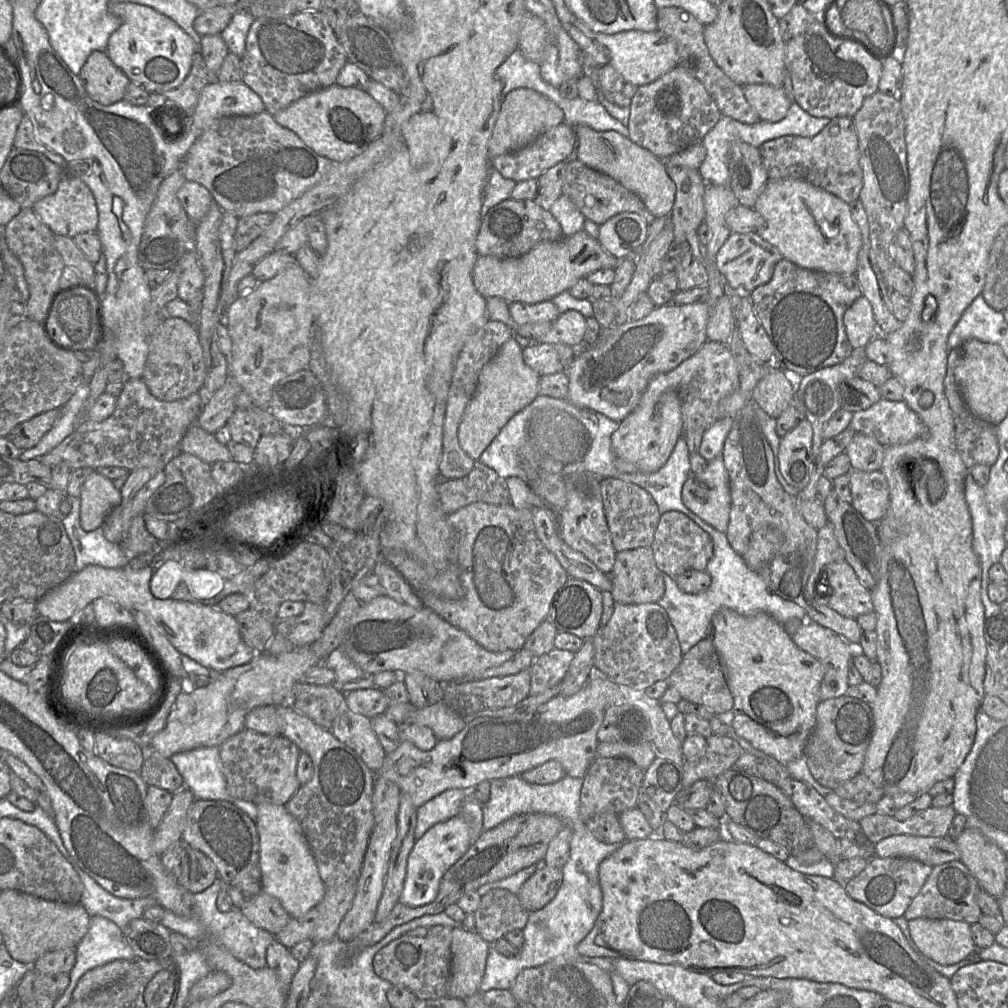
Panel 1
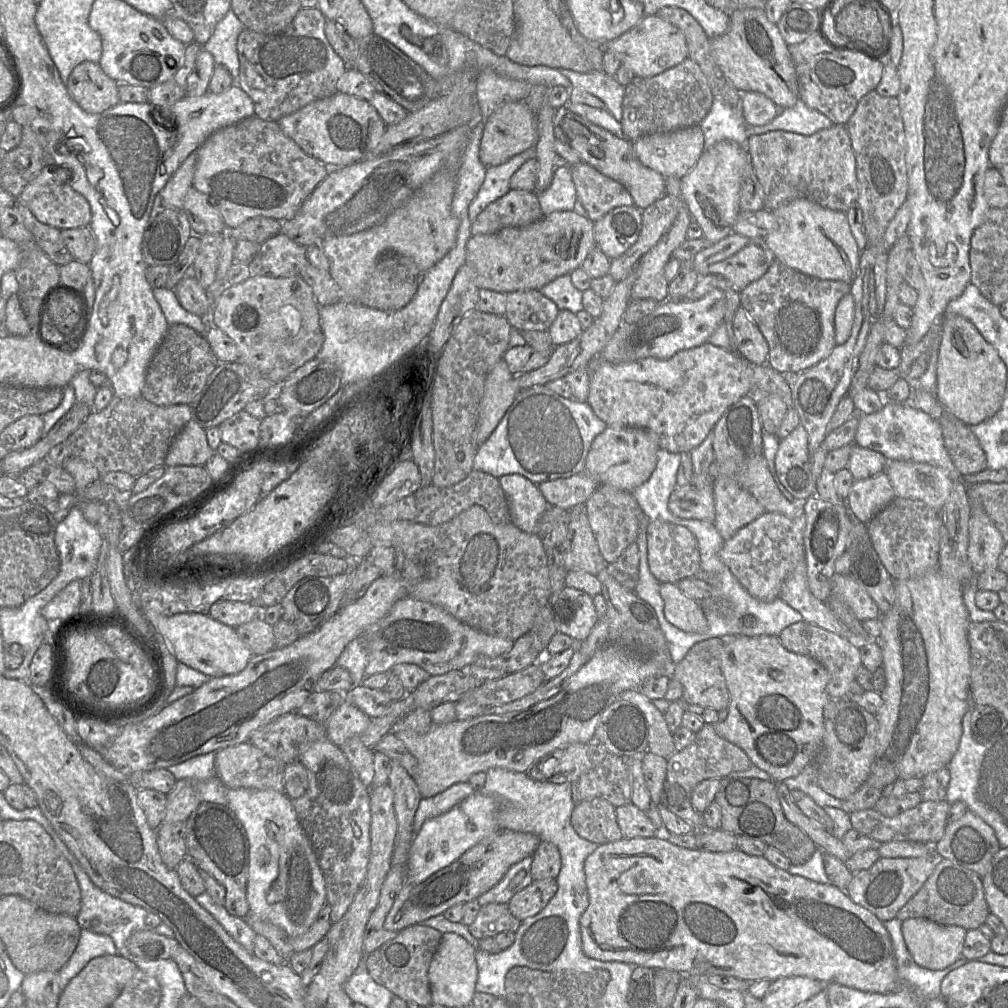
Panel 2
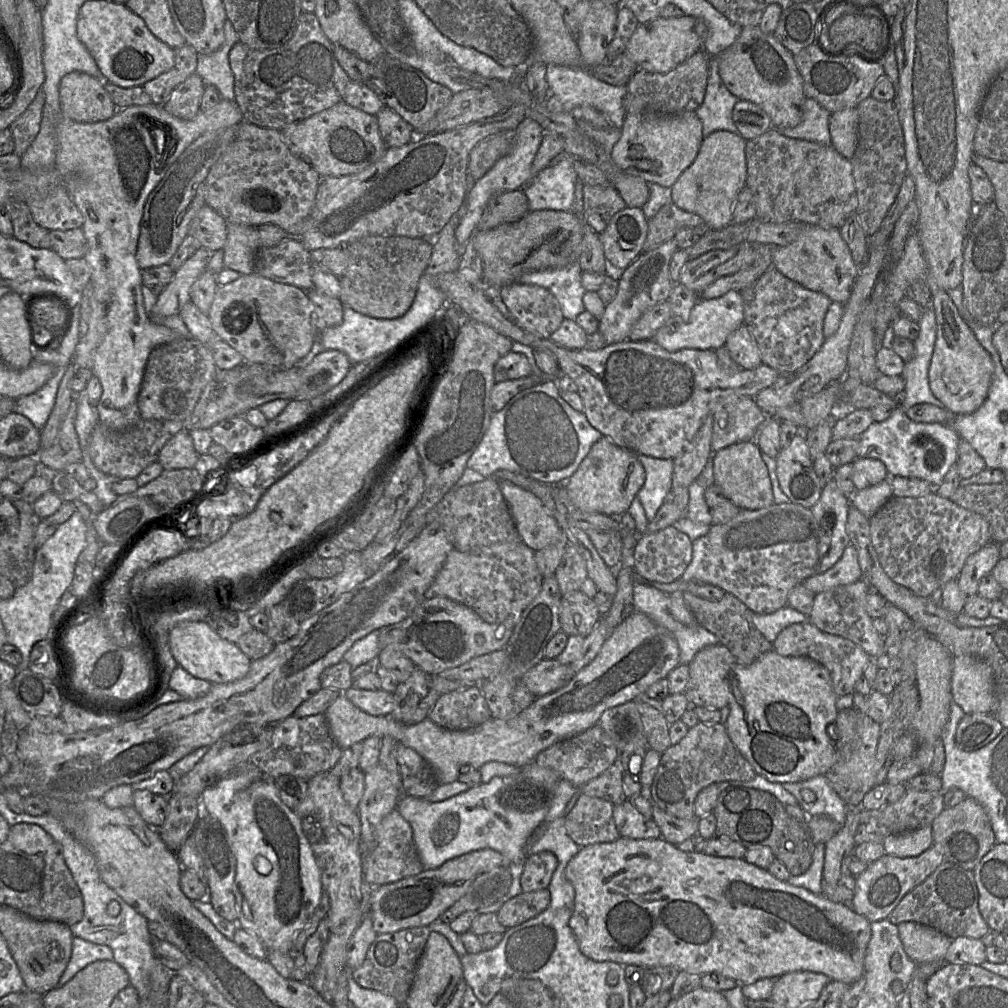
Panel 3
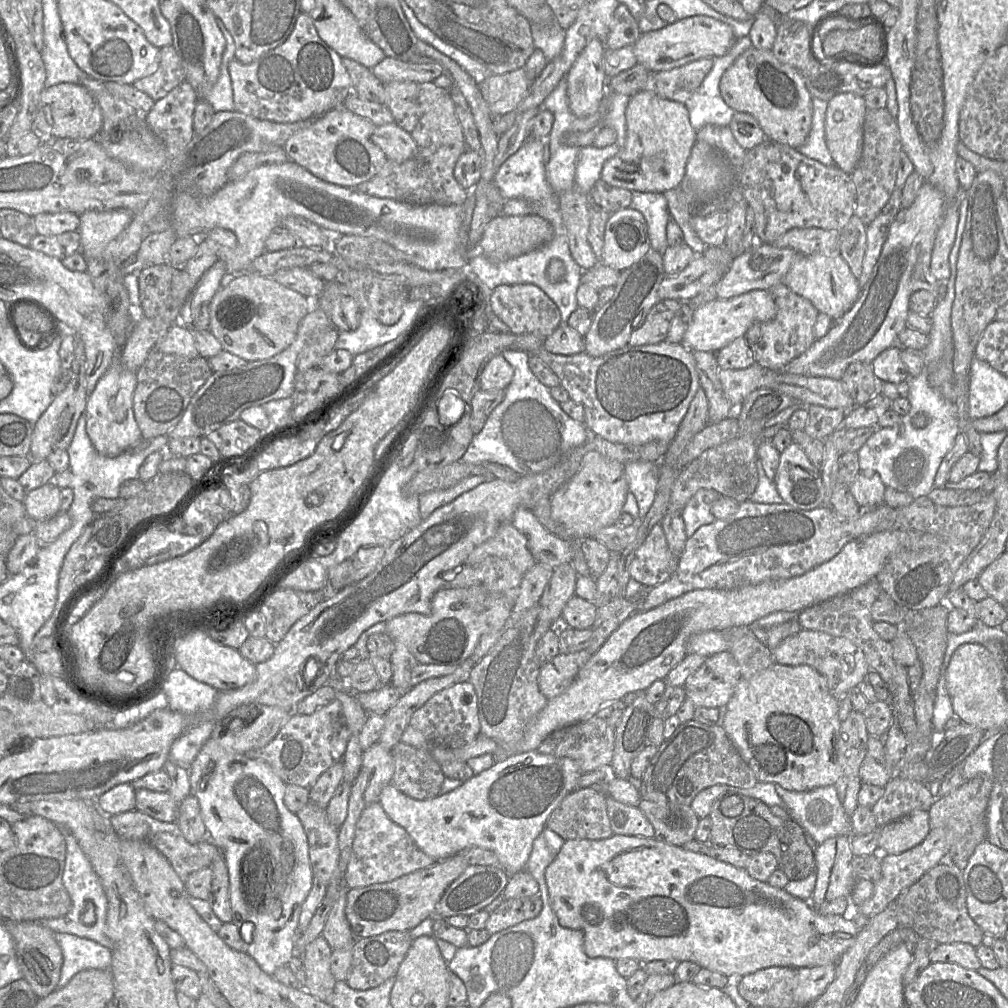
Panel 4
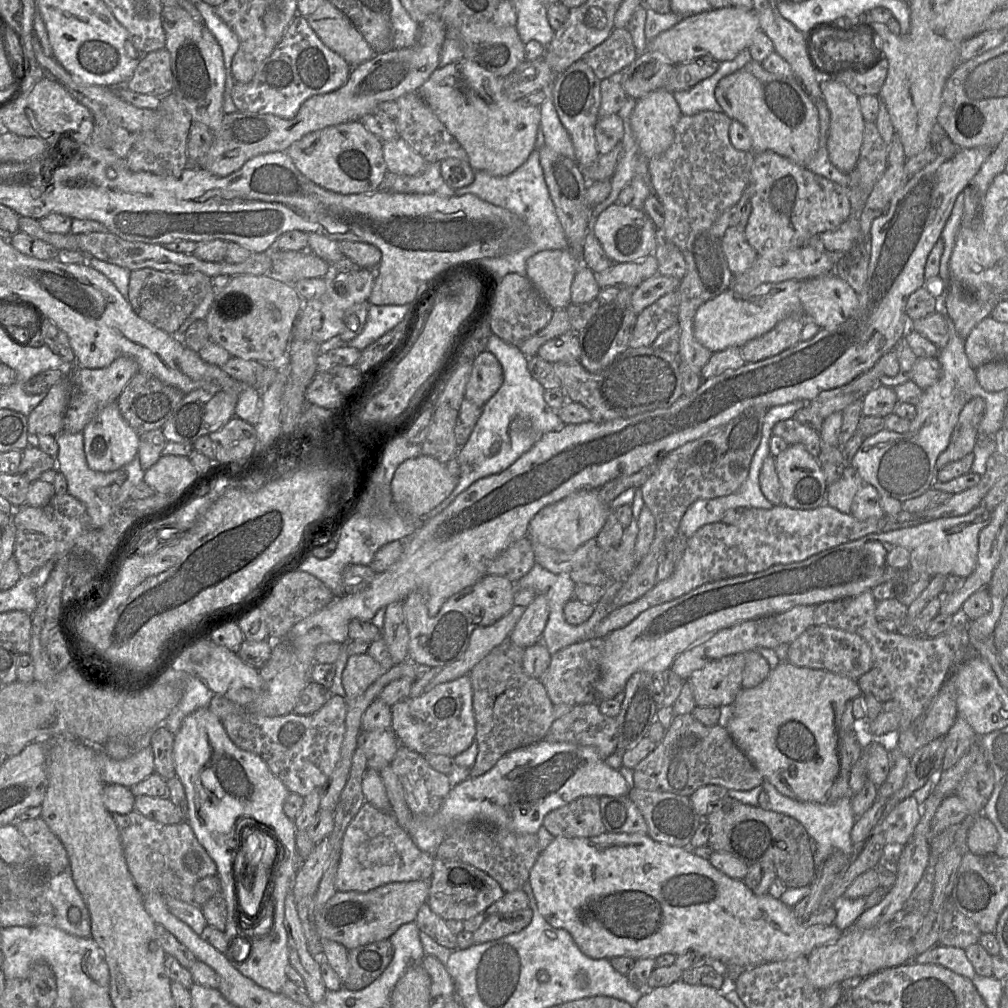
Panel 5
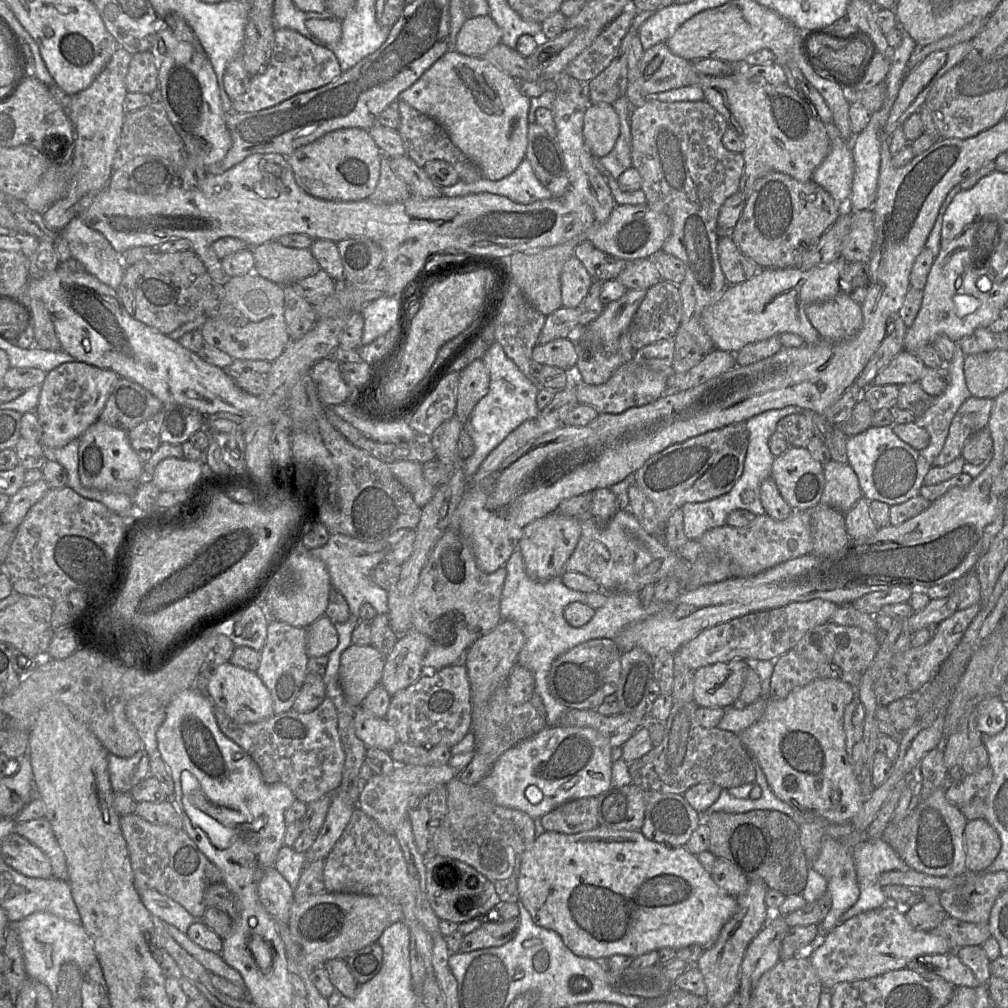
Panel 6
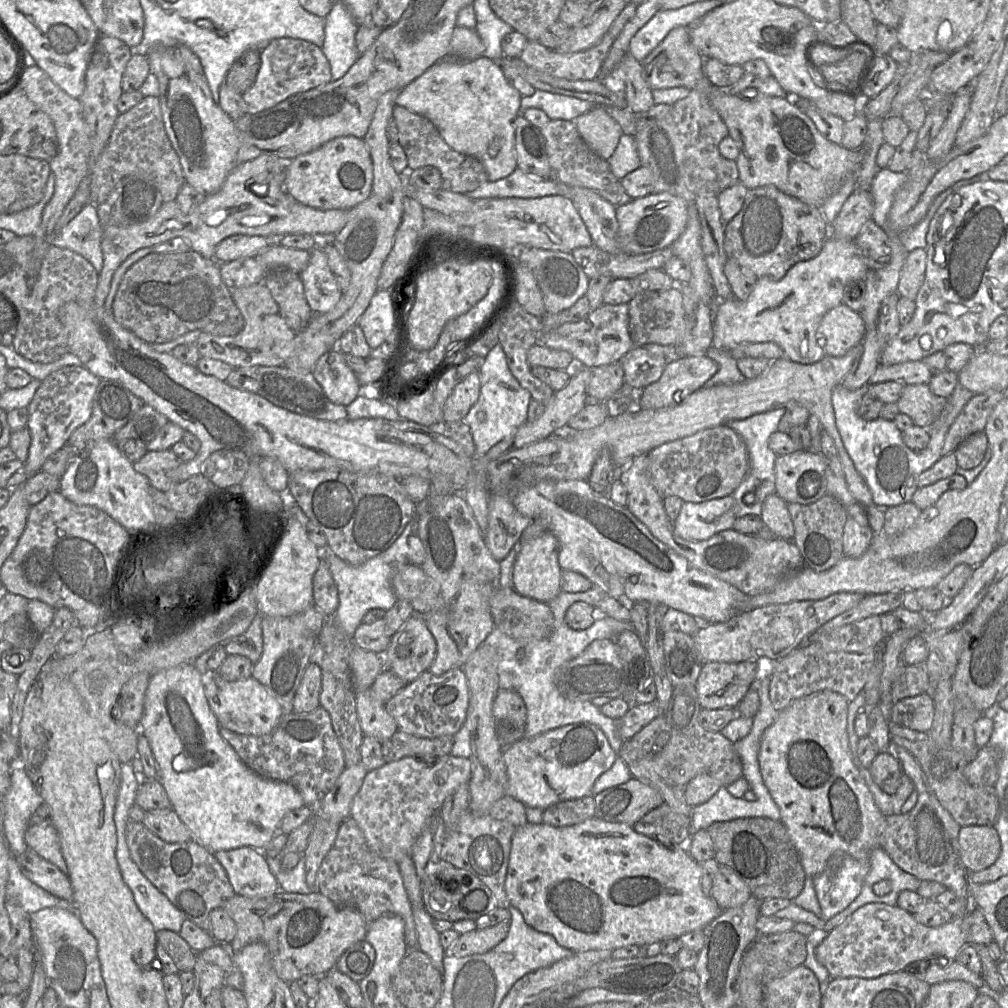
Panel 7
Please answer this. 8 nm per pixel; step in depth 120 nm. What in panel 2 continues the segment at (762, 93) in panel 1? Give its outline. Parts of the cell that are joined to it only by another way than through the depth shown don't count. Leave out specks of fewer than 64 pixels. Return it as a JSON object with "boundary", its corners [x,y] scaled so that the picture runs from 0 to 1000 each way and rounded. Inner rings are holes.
{"boundary":[[[735,91],[736,112],[741,125],[756,125],[765,121],[773,112],[772,105],[752,91]]]}

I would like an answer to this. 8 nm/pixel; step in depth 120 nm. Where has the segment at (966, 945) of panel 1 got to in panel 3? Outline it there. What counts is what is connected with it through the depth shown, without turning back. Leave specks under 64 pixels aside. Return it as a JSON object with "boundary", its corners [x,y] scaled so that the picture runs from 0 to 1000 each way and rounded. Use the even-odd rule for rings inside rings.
{"boundary":[[[906,914],[891,917],[900,947],[912,956],[936,952],[944,931],[931,923]]]}

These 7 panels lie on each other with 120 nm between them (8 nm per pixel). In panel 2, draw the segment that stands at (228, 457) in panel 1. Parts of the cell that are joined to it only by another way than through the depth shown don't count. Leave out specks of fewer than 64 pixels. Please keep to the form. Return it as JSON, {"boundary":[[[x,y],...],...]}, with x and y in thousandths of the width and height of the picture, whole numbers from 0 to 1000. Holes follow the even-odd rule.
{"boundary":[[[189,416],[172,436],[164,454],[164,463],[178,461],[203,461],[213,447],[207,442],[204,426]]]}

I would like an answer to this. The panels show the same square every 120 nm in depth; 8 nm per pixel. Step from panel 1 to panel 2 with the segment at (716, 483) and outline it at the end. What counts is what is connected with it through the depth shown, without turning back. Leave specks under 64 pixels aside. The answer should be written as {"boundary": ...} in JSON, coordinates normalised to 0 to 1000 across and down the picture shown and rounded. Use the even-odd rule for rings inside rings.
{"boundary":[[[687,480],[670,483],[663,497],[664,507],[673,514],[708,518],[707,483],[692,486]]]}

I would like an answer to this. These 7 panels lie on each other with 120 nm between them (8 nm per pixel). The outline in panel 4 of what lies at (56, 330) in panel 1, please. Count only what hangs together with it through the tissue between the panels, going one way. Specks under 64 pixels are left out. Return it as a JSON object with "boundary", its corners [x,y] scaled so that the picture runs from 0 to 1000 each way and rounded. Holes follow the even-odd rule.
{"boundary":[[[19,302],[11,307],[12,320],[21,340],[28,345],[36,345],[54,326],[51,311],[42,304]]]}

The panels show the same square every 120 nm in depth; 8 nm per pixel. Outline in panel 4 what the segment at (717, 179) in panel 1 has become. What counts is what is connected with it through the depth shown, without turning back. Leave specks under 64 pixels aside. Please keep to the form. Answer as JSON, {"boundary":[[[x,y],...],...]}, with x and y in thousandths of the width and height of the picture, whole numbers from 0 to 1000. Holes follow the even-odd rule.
{"boundary":[[[741,35],[731,39],[721,54],[708,58],[704,71],[679,102],[684,111],[684,120],[690,130],[701,123],[723,125],[729,110],[715,96],[714,78],[728,61],[745,47],[746,43]]]}

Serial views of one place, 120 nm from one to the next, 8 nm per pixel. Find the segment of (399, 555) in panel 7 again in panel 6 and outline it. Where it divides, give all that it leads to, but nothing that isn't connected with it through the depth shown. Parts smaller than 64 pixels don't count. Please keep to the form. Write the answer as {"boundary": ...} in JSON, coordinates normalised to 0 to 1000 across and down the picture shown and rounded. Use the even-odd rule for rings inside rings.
{"boundary":[[[397,525],[386,533],[375,538],[360,538],[341,530],[329,530],[323,541],[310,545],[309,550],[321,558],[325,565],[328,580],[336,586],[342,593],[347,606],[346,614],[341,618],[333,618],[332,623],[335,628],[336,638],[334,642],[326,648],[326,657],[323,668],[320,671],[322,679],[328,674],[335,672],[337,655],[340,647],[349,640],[349,628],[356,619],[356,606],[360,599],[368,599],[375,610],[385,607],[385,587],[373,580],[368,574],[370,564],[380,558],[382,550],[394,540],[404,529],[405,525]]]}

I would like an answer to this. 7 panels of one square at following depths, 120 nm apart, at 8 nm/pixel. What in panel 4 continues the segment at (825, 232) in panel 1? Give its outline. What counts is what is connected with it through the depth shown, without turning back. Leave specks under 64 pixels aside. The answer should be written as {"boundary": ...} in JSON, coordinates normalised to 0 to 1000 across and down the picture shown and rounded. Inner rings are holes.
{"boundary":[[[832,250],[793,252],[779,272],[777,280],[788,291],[803,298],[813,311],[821,313],[827,318],[845,305],[853,292],[851,277]]]}

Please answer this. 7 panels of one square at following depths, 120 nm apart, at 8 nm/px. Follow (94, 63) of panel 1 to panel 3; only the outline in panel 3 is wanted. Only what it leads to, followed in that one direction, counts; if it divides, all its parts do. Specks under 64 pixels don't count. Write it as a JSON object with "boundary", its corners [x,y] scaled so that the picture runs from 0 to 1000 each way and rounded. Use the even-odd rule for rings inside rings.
{"boundary":[[[80,70],[61,78],[59,100],[64,116],[81,122],[106,119],[116,109],[102,80]]]}

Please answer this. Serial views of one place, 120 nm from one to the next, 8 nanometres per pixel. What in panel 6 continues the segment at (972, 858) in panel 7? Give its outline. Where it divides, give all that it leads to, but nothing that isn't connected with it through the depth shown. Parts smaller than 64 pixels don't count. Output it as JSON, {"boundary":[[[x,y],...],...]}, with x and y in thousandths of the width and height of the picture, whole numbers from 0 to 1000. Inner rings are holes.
{"boundary":[[[977,812],[959,815],[956,822],[956,836],[958,862],[964,866],[978,864],[993,842],[990,825]]]}

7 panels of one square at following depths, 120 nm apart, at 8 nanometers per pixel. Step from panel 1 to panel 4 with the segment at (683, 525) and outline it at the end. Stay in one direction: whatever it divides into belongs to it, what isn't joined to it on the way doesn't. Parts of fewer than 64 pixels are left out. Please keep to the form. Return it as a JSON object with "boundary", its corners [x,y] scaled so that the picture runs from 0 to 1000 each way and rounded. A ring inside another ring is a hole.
{"boundary":[[[650,520],[632,545],[625,561],[625,572],[648,583],[661,576],[670,567],[674,553],[663,543],[656,520]]]}

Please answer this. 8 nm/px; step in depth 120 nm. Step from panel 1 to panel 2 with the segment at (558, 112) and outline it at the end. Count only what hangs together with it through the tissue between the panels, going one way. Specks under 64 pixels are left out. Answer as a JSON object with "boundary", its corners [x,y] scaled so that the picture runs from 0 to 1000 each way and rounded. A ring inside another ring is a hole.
{"boundary":[[[521,99],[503,100],[483,117],[475,147],[476,160],[482,165],[495,164],[507,156],[531,145],[534,136],[533,119]]]}

